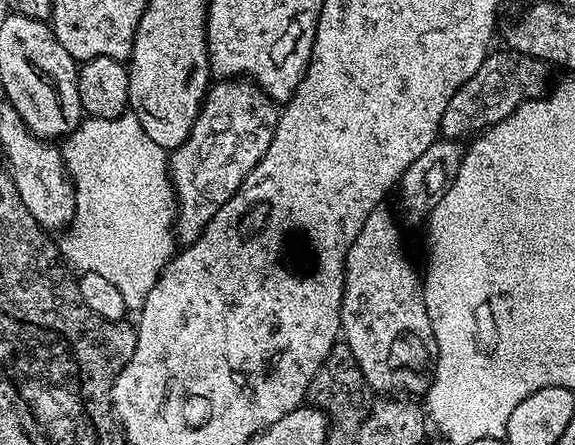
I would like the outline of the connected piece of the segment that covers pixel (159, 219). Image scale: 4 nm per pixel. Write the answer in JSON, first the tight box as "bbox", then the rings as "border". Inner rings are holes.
{"bbox":[58,112,176,311],"border":[[[125,112],[113,118],[85,117],[80,125],[69,132],[60,146],[60,155],[64,157],[64,168],[76,195],[76,213],[66,227],[64,239],[59,239],[58,249],[63,261],[73,271],[85,274],[98,272],[106,276],[122,292],[129,311],[139,311],[143,306],[150,288],[158,280],[174,251],[176,241],[176,189],[168,172],[169,151],[154,144],[150,136],[138,124],[138,116]]]}

